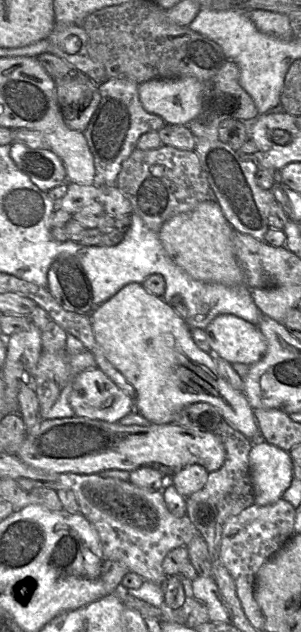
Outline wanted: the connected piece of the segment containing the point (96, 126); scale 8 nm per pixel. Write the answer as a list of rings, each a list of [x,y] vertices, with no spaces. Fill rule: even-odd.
[[[122,78],[110,79],[98,86],[100,103],[94,113],[84,137],[93,156],[96,176],[105,185],[115,185],[122,163],[131,155],[141,135],[159,131],[165,122],[150,114],[139,99],[139,84]]]

